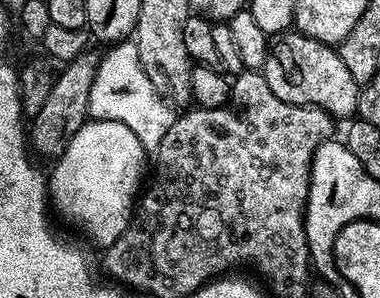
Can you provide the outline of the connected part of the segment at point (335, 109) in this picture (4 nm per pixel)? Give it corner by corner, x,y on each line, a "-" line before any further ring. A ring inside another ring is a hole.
290,28
270,41
263,73
267,84
271,84
271,92
275,92
279,100
296,106
318,106
337,120
349,120
357,114
361,86
355,76
351,76
347,64
343,64
340,53
296,28

